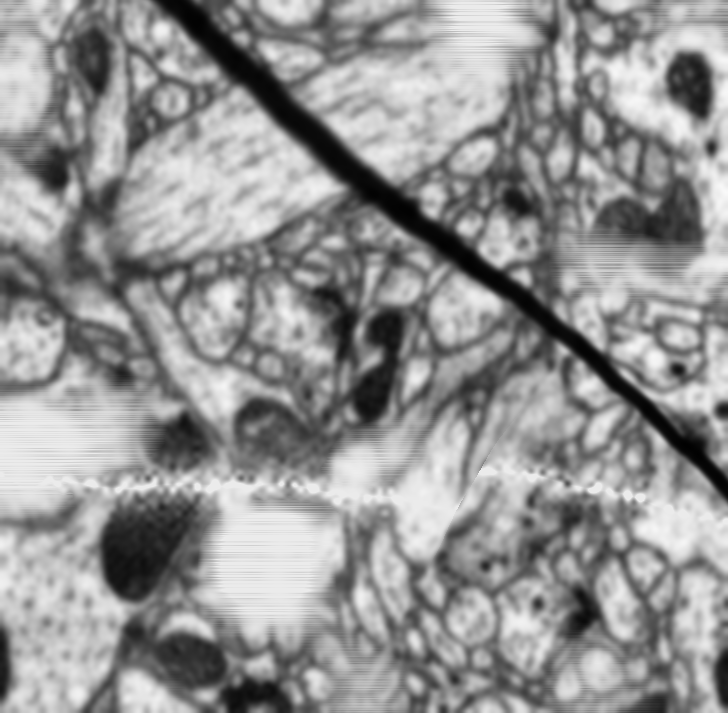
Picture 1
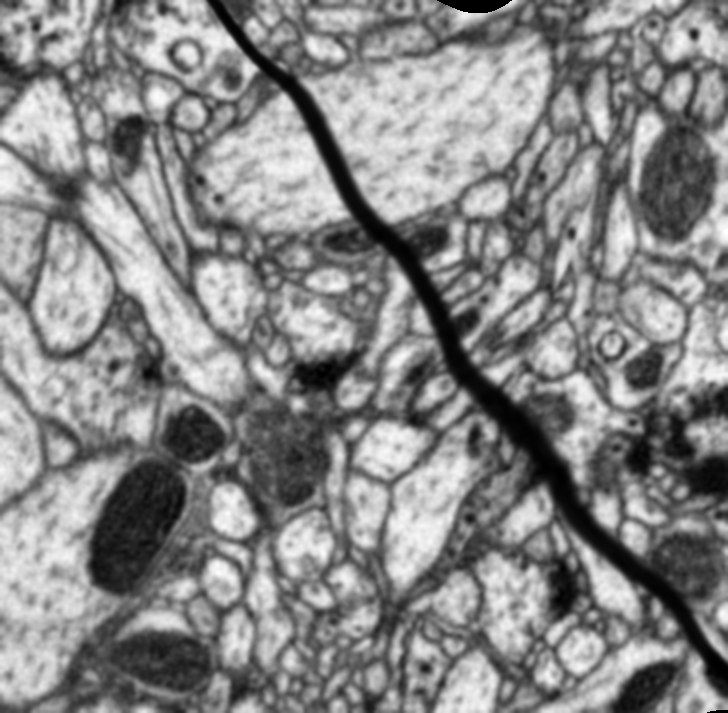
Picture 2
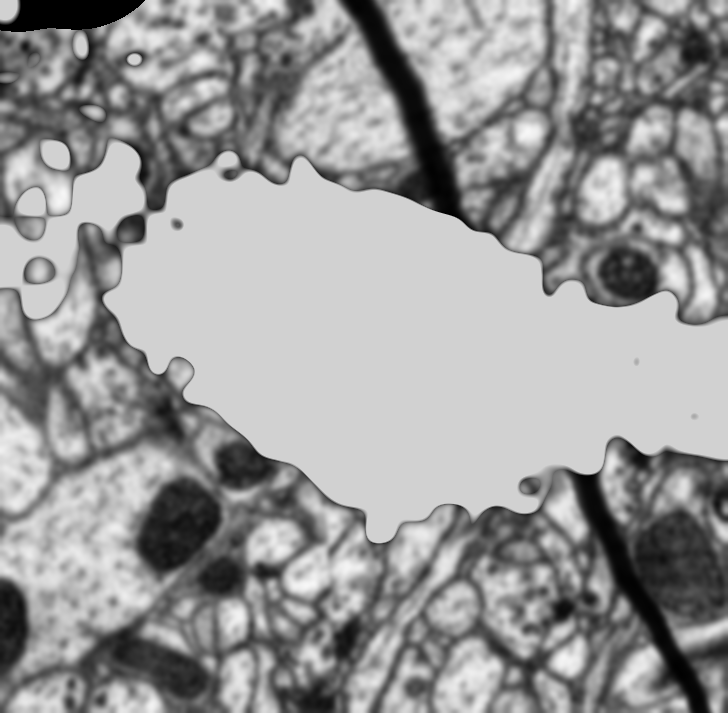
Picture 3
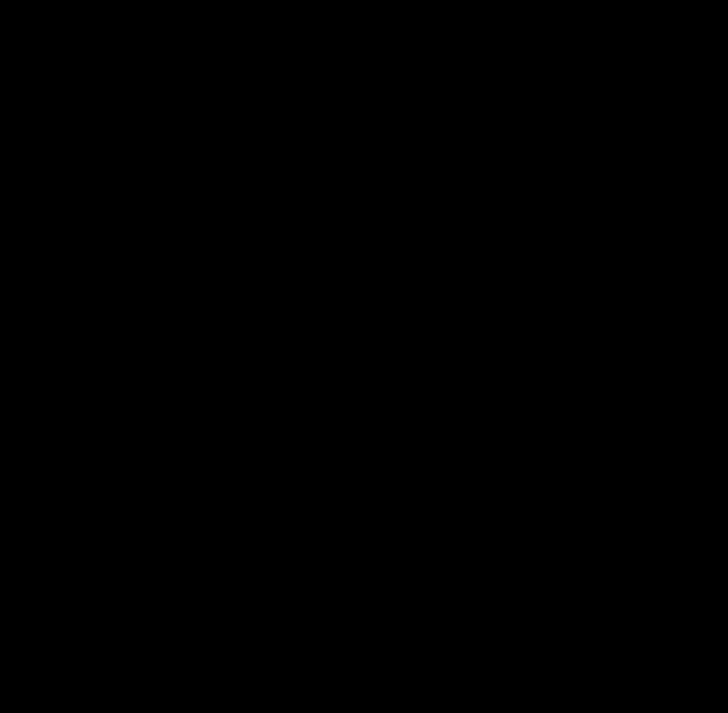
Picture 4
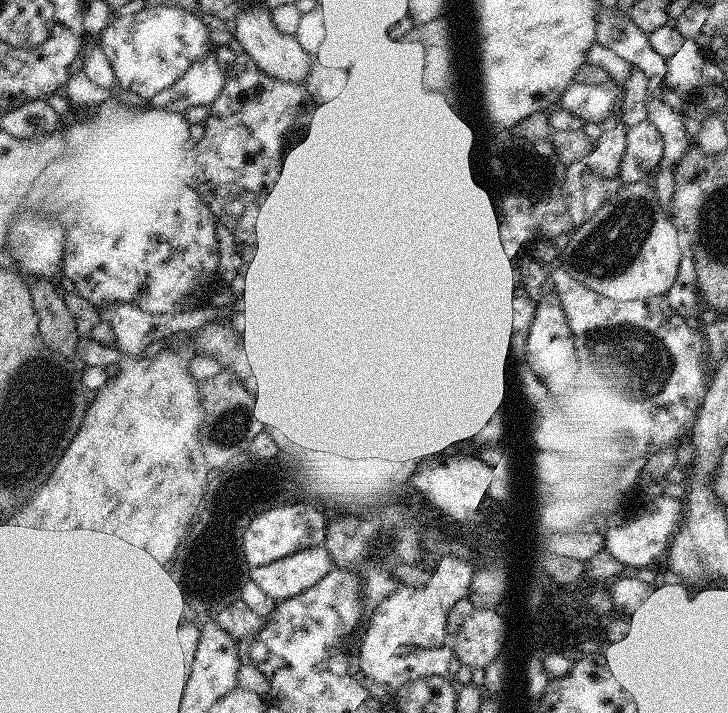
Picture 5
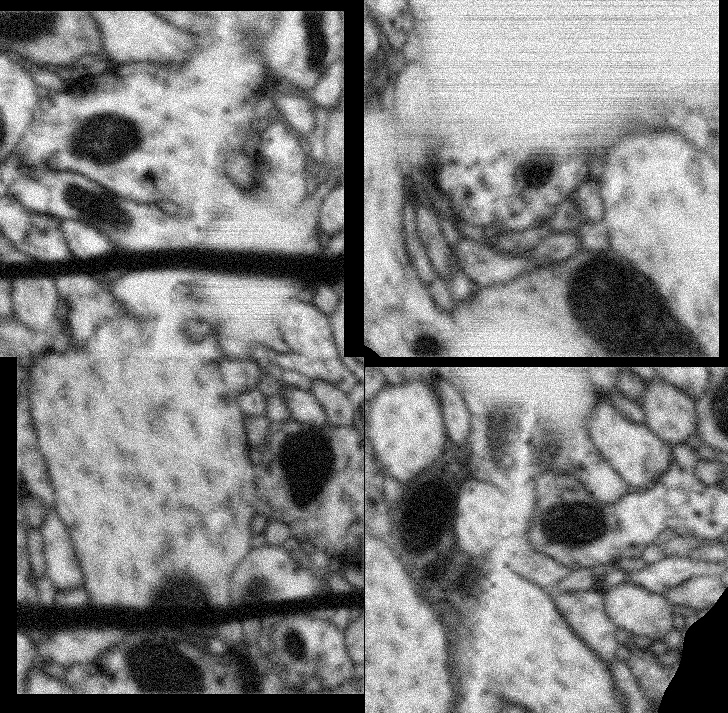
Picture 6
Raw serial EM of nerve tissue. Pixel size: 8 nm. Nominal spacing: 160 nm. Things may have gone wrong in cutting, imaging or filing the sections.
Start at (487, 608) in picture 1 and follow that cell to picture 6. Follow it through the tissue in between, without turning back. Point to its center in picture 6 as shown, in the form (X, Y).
(670, 412)

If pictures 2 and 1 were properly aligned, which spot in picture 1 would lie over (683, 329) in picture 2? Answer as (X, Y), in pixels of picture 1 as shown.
(695, 337)

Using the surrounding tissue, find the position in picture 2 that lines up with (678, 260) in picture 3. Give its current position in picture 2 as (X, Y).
(670, 283)

